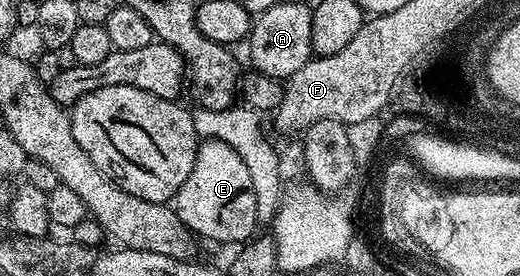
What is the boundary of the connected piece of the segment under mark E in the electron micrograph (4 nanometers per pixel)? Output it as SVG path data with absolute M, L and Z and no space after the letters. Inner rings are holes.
M204 139L196 147L191 161L191 173L183 183L181 197L183 201L177 204L177 211L181 222L186 228L191 229L196 237L204 236L207 240L216 240L219 244L242 245L256 235L254 190L251 188L249 172L246 164L237 154L237 150L221 140Z

